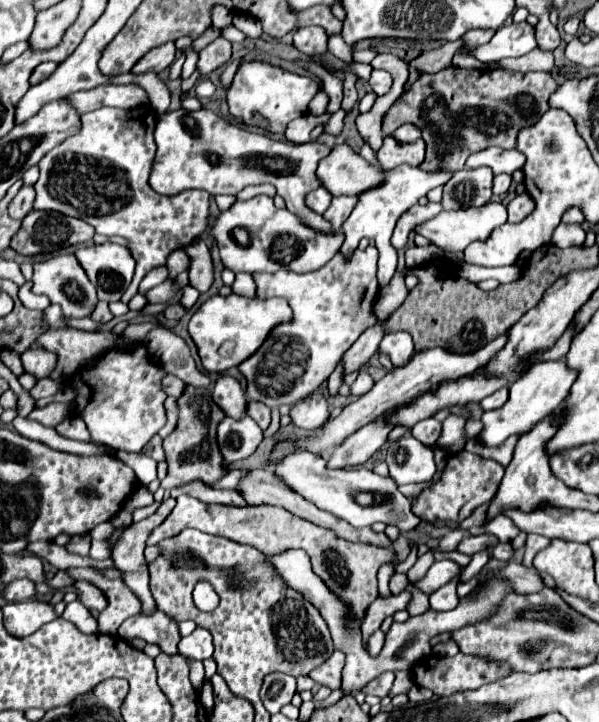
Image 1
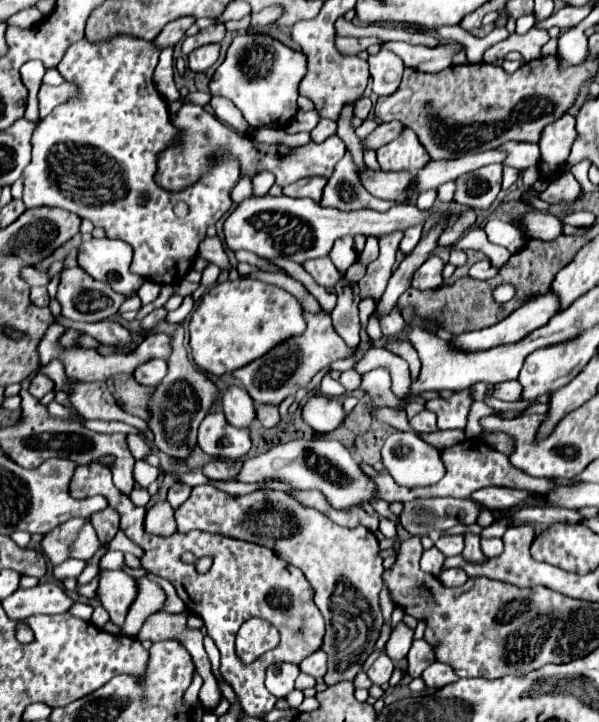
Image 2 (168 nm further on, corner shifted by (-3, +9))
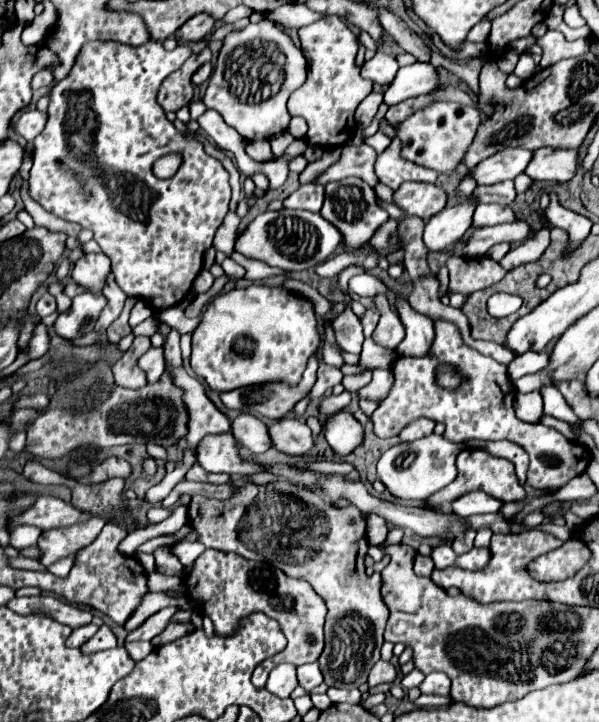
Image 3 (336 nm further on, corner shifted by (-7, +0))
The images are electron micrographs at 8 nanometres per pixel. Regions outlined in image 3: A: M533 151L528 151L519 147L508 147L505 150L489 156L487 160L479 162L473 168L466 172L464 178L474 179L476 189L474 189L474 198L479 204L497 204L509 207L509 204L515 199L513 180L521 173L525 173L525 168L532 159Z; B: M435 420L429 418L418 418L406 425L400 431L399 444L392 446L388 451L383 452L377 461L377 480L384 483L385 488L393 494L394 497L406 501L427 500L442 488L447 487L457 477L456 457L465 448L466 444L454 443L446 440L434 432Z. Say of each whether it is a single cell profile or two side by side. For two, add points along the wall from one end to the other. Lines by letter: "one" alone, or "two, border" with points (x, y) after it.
A: two, border (512, 181), (505, 179), (491, 184), (477, 185)
B: two, border (432, 433), (413, 441), (401, 442)

